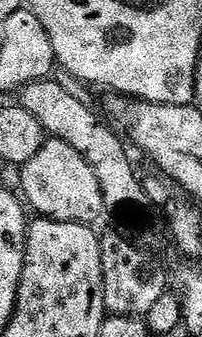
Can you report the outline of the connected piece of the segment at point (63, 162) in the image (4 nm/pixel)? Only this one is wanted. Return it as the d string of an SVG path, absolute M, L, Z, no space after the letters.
M48 138L36 150L28 162L21 165L22 192L20 196L31 209L35 208L39 217L73 224L93 225L94 219L104 211L100 182L96 182L96 174L92 174L92 166L68 146L68 142L60 142Z

